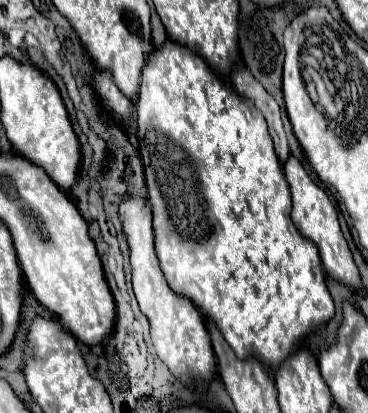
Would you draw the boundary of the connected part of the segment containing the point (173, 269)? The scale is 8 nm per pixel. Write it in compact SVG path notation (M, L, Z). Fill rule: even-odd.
M166 41L160 49L156 49L144 69L142 69L142 83L140 83L140 93L136 101L136 115L138 115L138 139L140 139L140 157L144 163L144 173L146 173L146 187L148 187L148 201L152 205L154 213L154 237L156 237L156 255L162 265L162 273L172 287L172 291L190 297L190 301L212 321L216 321L218 329L224 333L224 339L228 345L234 349L234 353L240 359L246 359L248 355L256 357L264 365L278 367L292 351L294 343L308 335L308 331L316 329L322 323L328 323L334 317L334 303L332 297L326 289L326 275L322 279L322 261L318 255L316 245L302 237L298 229L294 227L290 219L290 209L292 209L292 199L290 199L290 189L286 183L286 177L282 173L282 165L274 153L274 145L266 127L264 117L256 117L256 107L252 101L246 101L246 97L236 95L228 87L222 85L222 81L212 73L212 69L206 65L206 61L190 51L184 45L178 45L174 41Z

